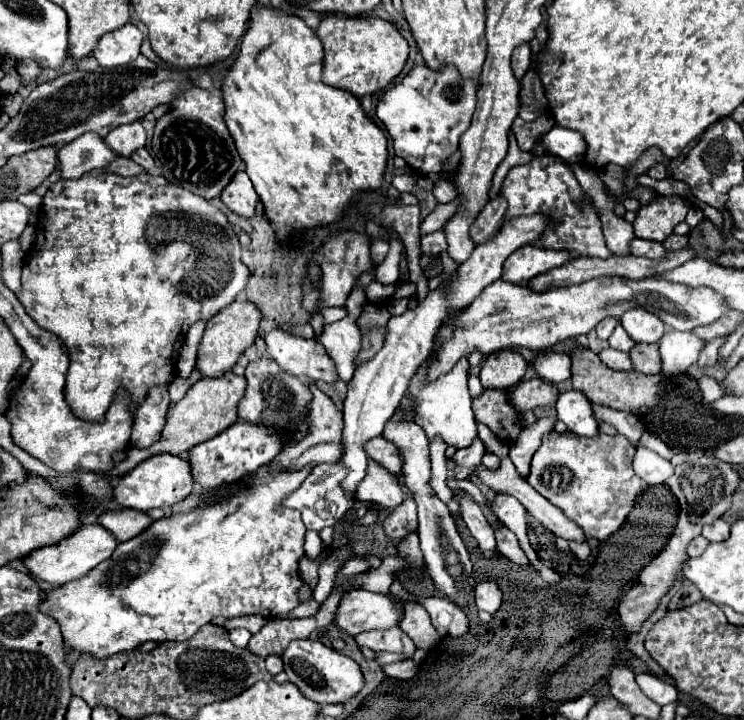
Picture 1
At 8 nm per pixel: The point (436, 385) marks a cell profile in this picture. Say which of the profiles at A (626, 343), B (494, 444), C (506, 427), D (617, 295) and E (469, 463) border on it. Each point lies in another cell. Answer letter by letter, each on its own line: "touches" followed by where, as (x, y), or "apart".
A: apart
B: touches (477, 429)
C: touches (473, 410)
D: touches (442, 373)
E: touches (468, 445)

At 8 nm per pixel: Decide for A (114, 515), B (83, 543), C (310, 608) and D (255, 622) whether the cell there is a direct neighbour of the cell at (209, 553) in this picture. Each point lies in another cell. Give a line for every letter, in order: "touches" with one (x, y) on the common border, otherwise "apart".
A: touches (138, 533)
B: touches (89, 570)
C: touches (294, 609)
D: touches (248, 614)

